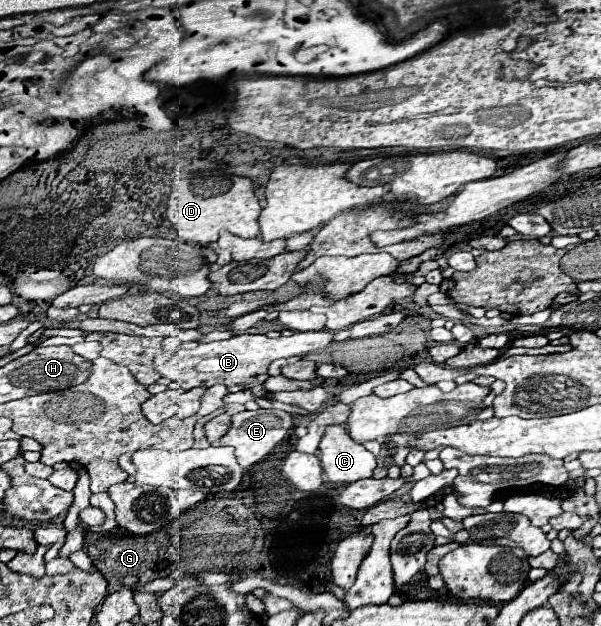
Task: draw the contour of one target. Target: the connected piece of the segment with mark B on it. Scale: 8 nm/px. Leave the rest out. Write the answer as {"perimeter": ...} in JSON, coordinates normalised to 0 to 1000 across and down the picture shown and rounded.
{"perimeter":[[[531,527],[531,530],[491,530],[484,537],[464,537],[464,540],[444,540],[441,534],[401,534],[391,540],[381,540],[374,546],[349,546],[329,550],[324,556],[298,559],[285,575],[278,575],[258,588],[271,604],[281,604],[308,625],[321,617],[358,617],[374,613],[381,626],[414,623],[421,617],[431,617],[444,607],[444,588],[451,578],[464,572],[484,572],[484,569],[507,569],[514,562],[534,559],[551,546],[551,530]]]}

